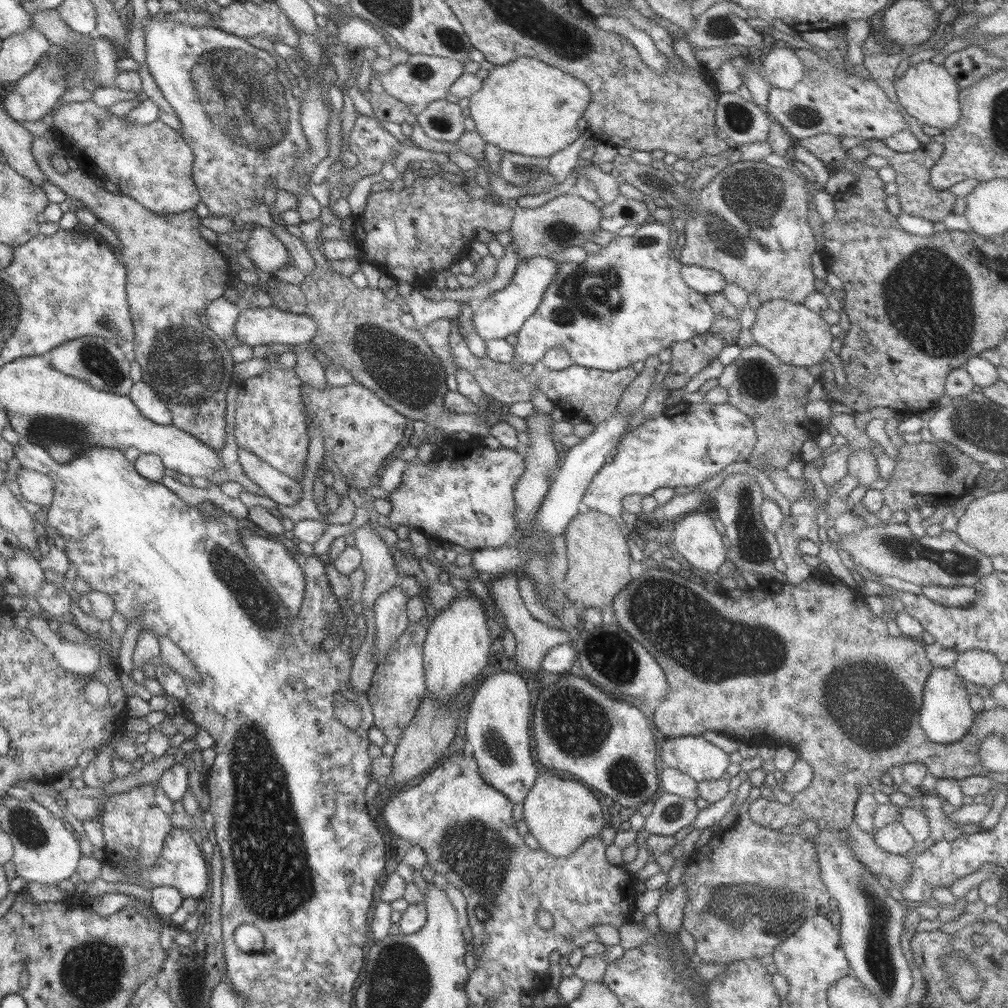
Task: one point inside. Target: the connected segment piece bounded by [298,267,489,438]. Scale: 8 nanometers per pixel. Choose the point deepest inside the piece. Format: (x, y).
(358, 329)

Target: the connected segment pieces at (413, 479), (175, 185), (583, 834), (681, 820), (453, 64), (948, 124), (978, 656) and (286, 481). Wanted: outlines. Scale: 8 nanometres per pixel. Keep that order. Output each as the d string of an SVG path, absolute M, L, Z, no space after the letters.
M475 440L463 444L446 443L445 448L437 448L425 463L416 457L407 461L399 485L391 490L386 499L392 506L391 513L387 516L389 529L394 531L397 525L411 526L425 538L428 537L442 545L455 545L467 550L504 546L518 531L513 486L517 484L521 472L523 472L523 455L515 449L506 449L491 443L481 446Z
M91 99L59 104L51 114L50 130L72 164L85 170L89 176L98 178L103 183L111 182L121 195L133 198L156 215L179 214L193 209L197 204L198 190L192 180L193 156L180 132L165 126L160 120L146 125L129 123L125 117L113 115L109 110L96 106Z
M548 773L539 774L522 801L522 820L528 833L537 840L541 852L553 857L570 859L587 837L599 835L603 828L603 814L597 800L579 781L561 779Z
M659 794L653 801L653 808L644 817L642 827L649 835L671 836L691 824L698 812L693 800L673 794Z
M419 54L409 55L407 62L394 65L388 72L379 70L376 80L385 93L403 103L413 115L417 116L431 102L444 99L449 86L463 74L462 67L468 61L451 61Z
M930 61L917 62L909 66L899 78L895 77L892 86L897 103L919 123L943 130L953 127L959 121L959 89L943 66Z
M981 650L957 654L952 668L970 689L983 686L990 689L1002 681L1002 666L993 655Z
M239 448L237 462L243 474L259 487L262 496L267 496L277 505L289 507L302 499L301 486L298 482L271 468L269 464L259 460L255 454Z

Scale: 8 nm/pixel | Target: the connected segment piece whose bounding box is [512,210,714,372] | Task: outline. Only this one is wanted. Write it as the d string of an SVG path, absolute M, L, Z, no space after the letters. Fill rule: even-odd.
M673 210L671 224L651 220L637 226L632 236L613 237L607 245L600 246L599 252L587 255L587 262L557 263L555 279L547 285L535 312L522 322L515 334L517 341L512 346L513 363L535 363L541 360L545 351L559 347L577 366L613 372L656 355L674 342L703 335L713 323L713 312L702 294L683 283L679 275L677 248L670 237L671 229L676 234L683 233L683 225L688 220L688 215Z

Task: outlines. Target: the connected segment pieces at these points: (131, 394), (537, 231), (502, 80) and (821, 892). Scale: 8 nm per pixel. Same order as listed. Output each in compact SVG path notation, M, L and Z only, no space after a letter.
M140 380L133 383L126 396L131 399L135 408L153 424L161 426L170 424L170 410L145 382Z
M568 192L555 196L539 207L522 208L517 205L507 230L511 242L515 244L516 262L533 256L550 258L553 252L559 253L569 246L581 246L583 242L591 241L591 233L601 228L599 209L603 204L603 202L598 204L587 202Z
M523 56L493 66L481 87L468 99L475 132L502 153L549 158L565 149L582 130L581 112L591 100L587 88L570 75L535 58Z
M752 786L746 800L738 806L737 819L731 822L731 826L719 828L711 840L703 845L698 856L688 858L683 868L680 880L685 882L687 897L680 928L695 942L692 955L694 963L725 964L771 955L775 946L791 936L805 918L832 910L831 898L819 878L813 844L802 833L783 834L780 830L769 830L751 822L748 806L759 798L759 788Z

